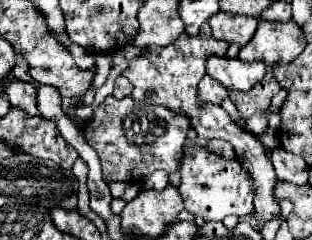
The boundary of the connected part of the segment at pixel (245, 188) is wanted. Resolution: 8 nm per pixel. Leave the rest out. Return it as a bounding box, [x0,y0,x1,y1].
[180,147,254,221]

